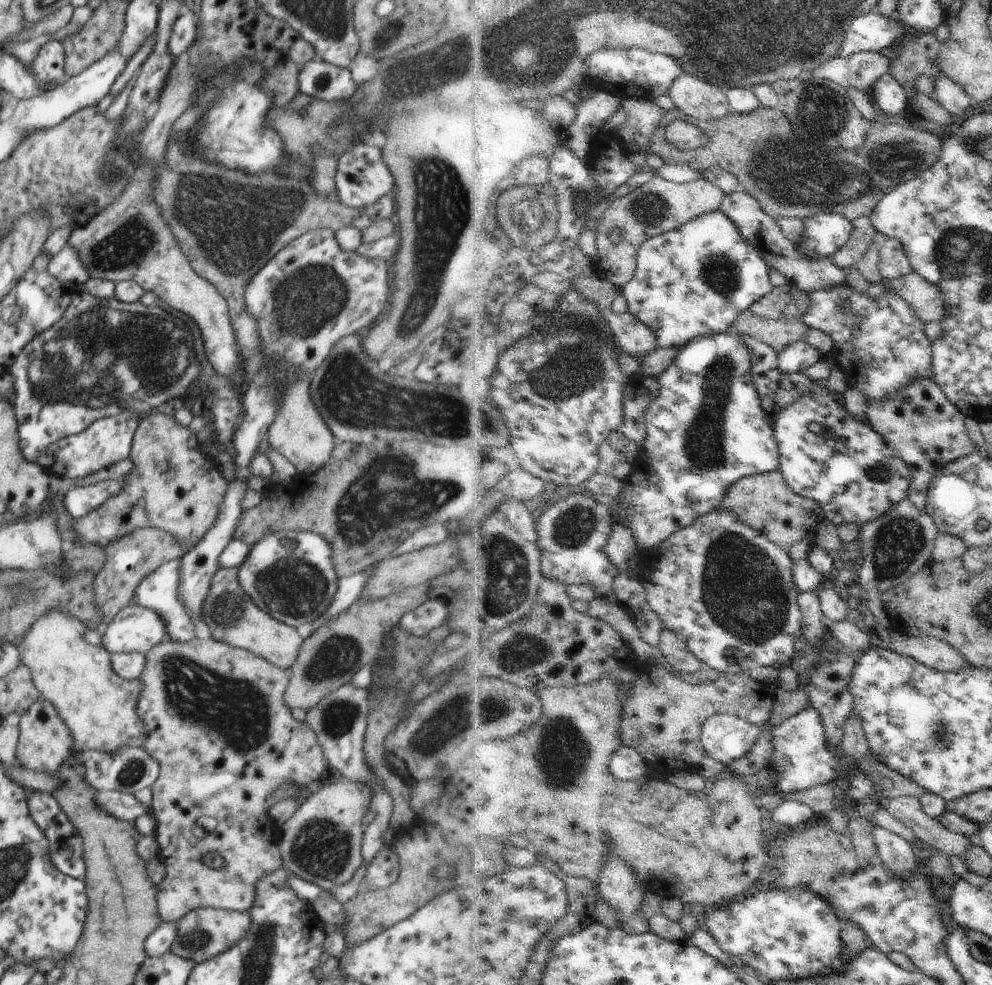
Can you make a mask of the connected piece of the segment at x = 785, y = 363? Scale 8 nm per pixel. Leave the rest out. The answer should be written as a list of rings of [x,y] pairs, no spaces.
[[[807,341],[794,342],[779,357],[780,368],[789,374],[806,372],[825,358],[818,348],[814,348]]]

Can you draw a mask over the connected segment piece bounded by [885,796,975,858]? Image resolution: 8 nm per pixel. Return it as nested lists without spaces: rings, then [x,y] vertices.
[[[914,796],[889,798],[885,805],[894,818],[898,818],[913,830],[922,844],[928,843],[948,857],[964,858],[966,850],[975,843],[974,840],[970,839],[970,836],[946,830],[940,822],[936,822],[935,818],[926,814],[922,810],[919,798],[914,798]]]

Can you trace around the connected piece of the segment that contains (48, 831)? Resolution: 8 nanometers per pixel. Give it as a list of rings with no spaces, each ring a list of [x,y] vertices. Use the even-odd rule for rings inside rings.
[[[32,791],[27,794],[26,804],[31,818],[40,826],[49,843],[51,862],[66,876],[82,879],[85,876],[85,864],[82,860],[82,837],[67,815],[59,808],[51,793]]]

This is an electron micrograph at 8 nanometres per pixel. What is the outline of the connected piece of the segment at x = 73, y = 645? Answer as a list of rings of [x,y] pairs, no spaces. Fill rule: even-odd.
[[[60,610],[46,612],[44,616],[39,616],[33,622],[22,638],[22,644],[17,646],[22,656],[22,665],[30,670],[35,690],[42,698],[54,704],[60,720],[68,726],[76,754],[88,750],[112,753],[123,745],[142,746],[145,736],[148,736],[148,732],[145,732],[146,726],[137,714],[142,680],[140,677],[127,680],[118,676],[112,669],[111,654],[102,645],[92,645],[87,642],[87,630],[80,620],[76,620],[66,612]]]

